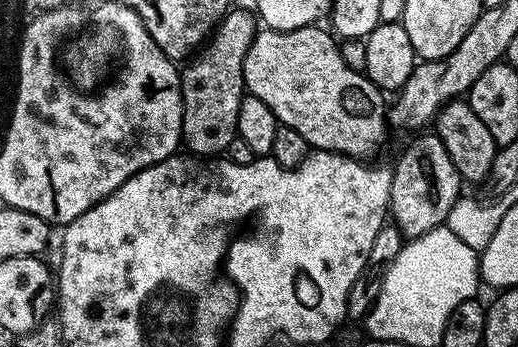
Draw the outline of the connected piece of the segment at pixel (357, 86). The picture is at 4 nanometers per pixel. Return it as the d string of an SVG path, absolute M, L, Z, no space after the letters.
M318 24L293 31L260 28L248 54L245 55L246 92L269 106L269 111L273 111L279 124L293 127L293 131L305 135L312 150L344 153L346 157L356 159L371 159L367 157L378 151L379 144L387 133L387 121L389 125L389 109L385 101L383 105L385 93L360 70L349 67L339 50L340 42L326 28L319 28L321 27Z

